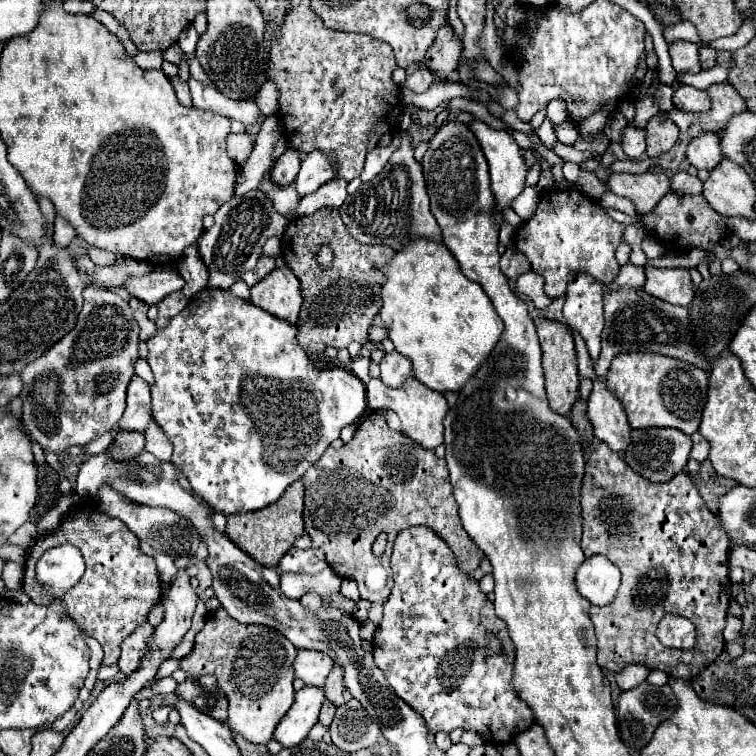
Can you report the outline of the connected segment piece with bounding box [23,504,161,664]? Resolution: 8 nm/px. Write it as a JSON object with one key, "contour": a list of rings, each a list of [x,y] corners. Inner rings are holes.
{"contour":[[[87,504],[83,508],[77,506],[77,510],[71,510],[67,516],[63,516],[59,528],[51,530],[45,536],[39,536],[29,548],[25,560],[23,590],[35,604],[47,606],[53,602],[51,594],[35,580],[35,564],[47,548],[59,546],[63,542],[77,546],[83,552],[87,564],[83,580],[79,580],[79,584],[63,596],[67,612],[87,632],[87,636],[93,636],[103,646],[103,664],[115,664],[121,654],[119,646],[123,638],[129,636],[133,628],[143,624],[151,608],[161,600],[161,580],[155,560],[141,552],[139,538],[129,532],[129,528],[121,524],[121,520],[105,516],[97,510],[95,504]]]}

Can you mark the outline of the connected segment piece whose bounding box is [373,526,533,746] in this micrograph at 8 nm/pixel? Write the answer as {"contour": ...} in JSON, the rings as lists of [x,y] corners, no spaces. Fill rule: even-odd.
{"contour":[[[411,526],[397,534],[391,570],[395,586],[383,606],[383,622],[373,638],[373,658],[387,676],[395,694],[423,716],[429,732],[433,734],[461,728],[481,734],[487,744],[511,744],[517,734],[525,732],[533,724],[533,712],[529,712],[529,706],[509,684],[515,660],[513,642],[509,640],[505,622],[497,618],[487,594],[479,590],[479,582],[459,570],[455,554],[447,542],[427,526]],[[487,632],[495,632],[503,640],[505,648],[501,654],[485,654]]]}

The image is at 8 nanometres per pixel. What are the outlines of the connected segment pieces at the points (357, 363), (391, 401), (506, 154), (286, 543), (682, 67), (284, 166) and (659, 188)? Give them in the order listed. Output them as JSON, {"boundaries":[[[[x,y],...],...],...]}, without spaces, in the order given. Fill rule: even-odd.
{"boundaries":[[[[353,358],[351,360],[351,372],[361,382],[367,382],[369,380],[369,358]]],[[[409,378],[405,384],[401,384],[401,388],[389,388],[385,386],[381,380],[369,380],[365,384],[367,390],[367,404],[371,406],[385,406],[391,408],[399,418],[401,418],[401,430],[415,440],[417,444],[421,444],[427,450],[435,450],[439,444],[443,444],[443,416],[447,414],[449,406],[443,394],[437,394],[433,390],[429,390],[427,386],[423,386],[419,380]]],[[[473,118],[469,124],[469,130],[477,136],[479,144],[481,144],[481,150],[487,158],[487,164],[489,164],[489,174],[491,174],[491,190],[495,194],[495,200],[497,200],[497,206],[499,210],[503,210],[505,206],[511,206],[511,200],[515,196],[519,196],[519,192],[523,190],[523,182],[525,182],[525,176],[527,176],[527,164],[525,160],[519,156],[519,146],[517,142],[511,138],[511,134],[507,130],[493,130],[491,126],[487,126],[485,122]]],[[[297,480],[297,484],[291,484],[285,492],[285,496],[281,496],[281,500],[277,500],[277,504],[271,504],[269,508],[263,508],[261,512],[249,512],[249,514],[229,514],[227,516],[227,530],[225,534],[243,550],[247,552],[251,558],[255,558],[257,562],[269,566],[269,568],[277,568],[281,556],[293,548],[297,536],[305,534],[303,528],[303,482]]],[[[677,40],[677,42],[669,44],[669,54],[671,54],[671,60],[673,60],[675,72],[683,72],[683,74],[701,72],[697,50],[699,50],[697,44],[685,42],[685,40]]],[[[295,148],[285,150],[275,160],[275,166],[269,172],[273,184],[277,184],[277,186],[289,186],[289,184],[293,184],[295,178],[297,178],[297,172],[299,172],[299,164],[301,164],[299,152]]],[[[647,170],[645,174],[611,174],[607,188],[617,196],[629,198],[635,204],[637,214],[649,214],[671,190],[669,176],[663,174],[663,170]]]]}

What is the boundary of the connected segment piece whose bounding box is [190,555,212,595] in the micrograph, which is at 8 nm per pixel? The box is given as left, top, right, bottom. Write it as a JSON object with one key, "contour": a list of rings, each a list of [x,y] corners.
{"contour":[[[195,555],[190,556],[190,560],[198,568],[197,578],[199,581],[199,586],[196,593],[198,595],[203,595],[205,589],[209,588],[212,584],[212,575],[205,562],[197,560],[197,558],[195,558]]]}

